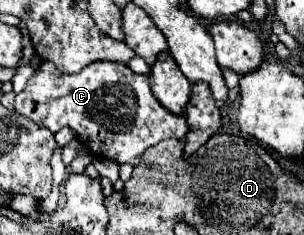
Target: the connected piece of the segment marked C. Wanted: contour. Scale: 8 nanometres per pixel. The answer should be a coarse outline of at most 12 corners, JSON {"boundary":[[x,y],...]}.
{"boundary":[[42,62],[16,112],[136,166],[188,120],[118,62]]}

